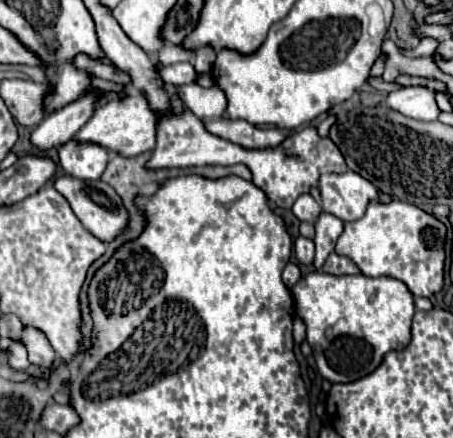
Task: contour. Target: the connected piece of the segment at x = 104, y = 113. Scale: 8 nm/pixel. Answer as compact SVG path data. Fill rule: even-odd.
M135 91L125 95L123 99L111 99L105 107L99 107L95 115L81 127L77 133L79 141L93 141L103 145L105 149L115 149L117 153L125 157L141 155L145 151L151 151L157 139L157 123L161 119L161 113L151 111L147 99L143 99L143 93Z

